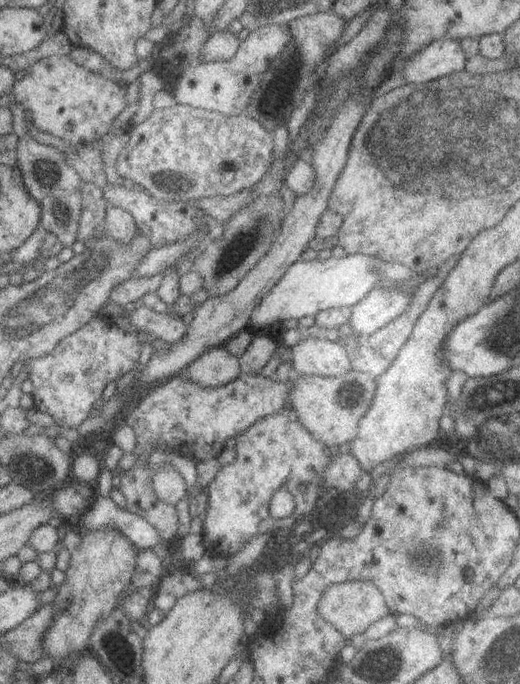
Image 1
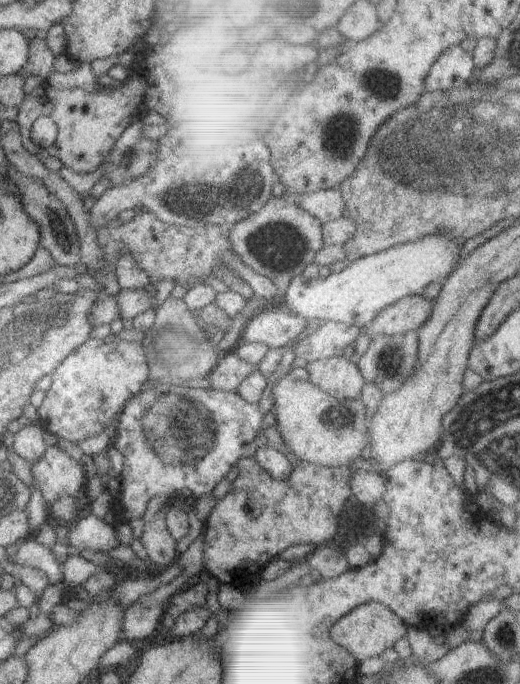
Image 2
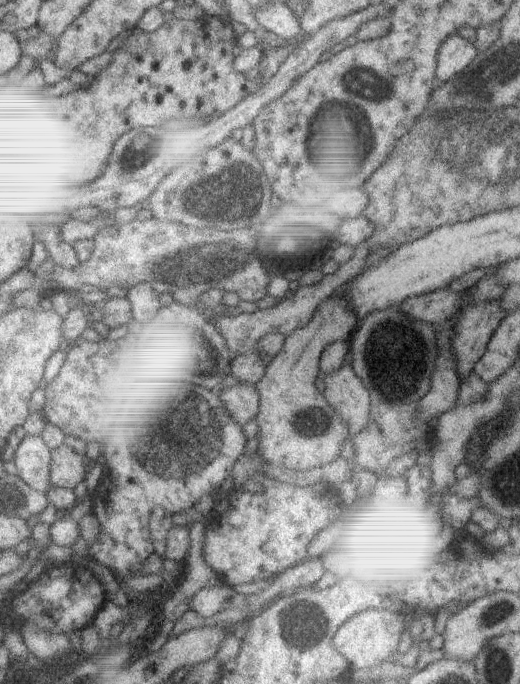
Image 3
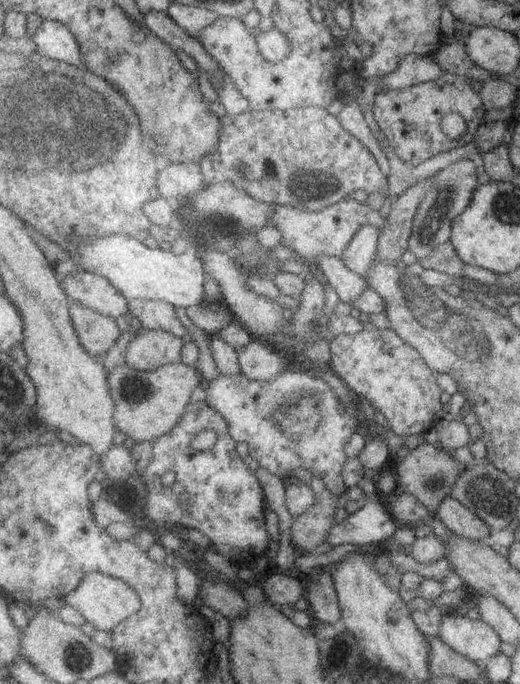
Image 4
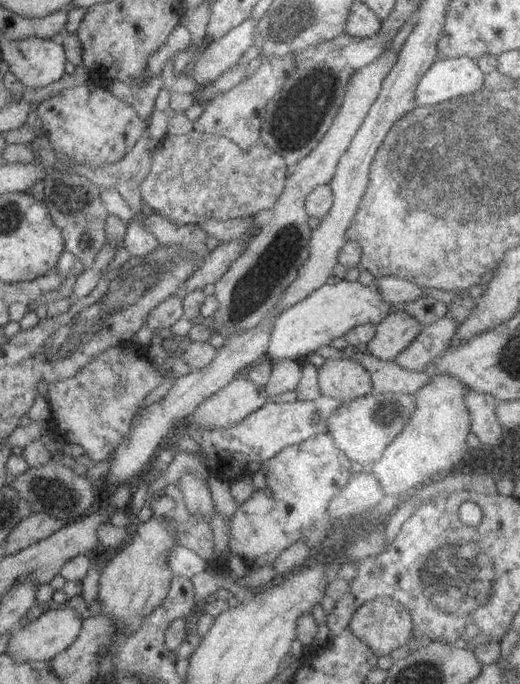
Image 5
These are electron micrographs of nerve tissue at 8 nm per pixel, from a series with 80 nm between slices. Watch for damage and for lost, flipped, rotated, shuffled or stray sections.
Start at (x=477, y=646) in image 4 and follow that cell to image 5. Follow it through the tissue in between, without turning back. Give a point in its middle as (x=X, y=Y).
(x=42, y=640)

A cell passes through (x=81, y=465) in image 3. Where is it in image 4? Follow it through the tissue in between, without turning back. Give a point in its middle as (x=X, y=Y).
(x=427, y=472)

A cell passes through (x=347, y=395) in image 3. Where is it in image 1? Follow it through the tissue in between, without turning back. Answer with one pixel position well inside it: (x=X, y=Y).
(x=312, y=356)

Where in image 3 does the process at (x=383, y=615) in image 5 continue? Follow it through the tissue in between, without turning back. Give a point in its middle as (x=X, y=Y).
(x=370, y=638)

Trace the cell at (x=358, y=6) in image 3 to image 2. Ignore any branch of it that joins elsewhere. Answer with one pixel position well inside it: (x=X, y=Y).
(x=320, y=3)

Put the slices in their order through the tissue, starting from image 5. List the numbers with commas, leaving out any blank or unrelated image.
5, 1, 4, 2, 3

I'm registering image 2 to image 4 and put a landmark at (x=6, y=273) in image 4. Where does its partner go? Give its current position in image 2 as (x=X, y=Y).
(x=481, y=303)

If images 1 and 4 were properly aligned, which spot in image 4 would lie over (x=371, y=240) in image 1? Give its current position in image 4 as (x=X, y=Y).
(x=117, y=227)

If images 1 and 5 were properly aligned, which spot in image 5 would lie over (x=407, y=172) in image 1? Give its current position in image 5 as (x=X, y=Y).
(x=428, y=194)

